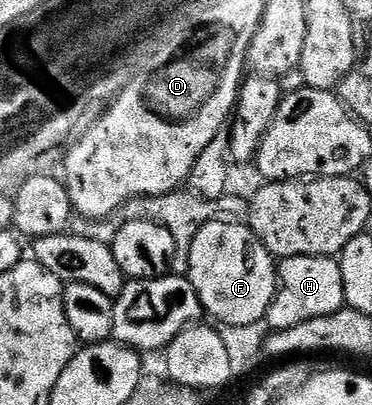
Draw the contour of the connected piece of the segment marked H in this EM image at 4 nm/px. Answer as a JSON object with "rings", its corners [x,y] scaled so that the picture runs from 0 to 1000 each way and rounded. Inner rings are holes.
{"rings":[[[788,632],[763,637],[745,657],[745,714],[739,738],[718,765],[715,802],[728,802],[731,817],[766,810],[798,810],[798,800],[820,800],[820,790],[841,790],[852,780],[884,780],[925,763],[927,711],[917,701],[917,662],[898,635],[866,637],[863,632]]]}

